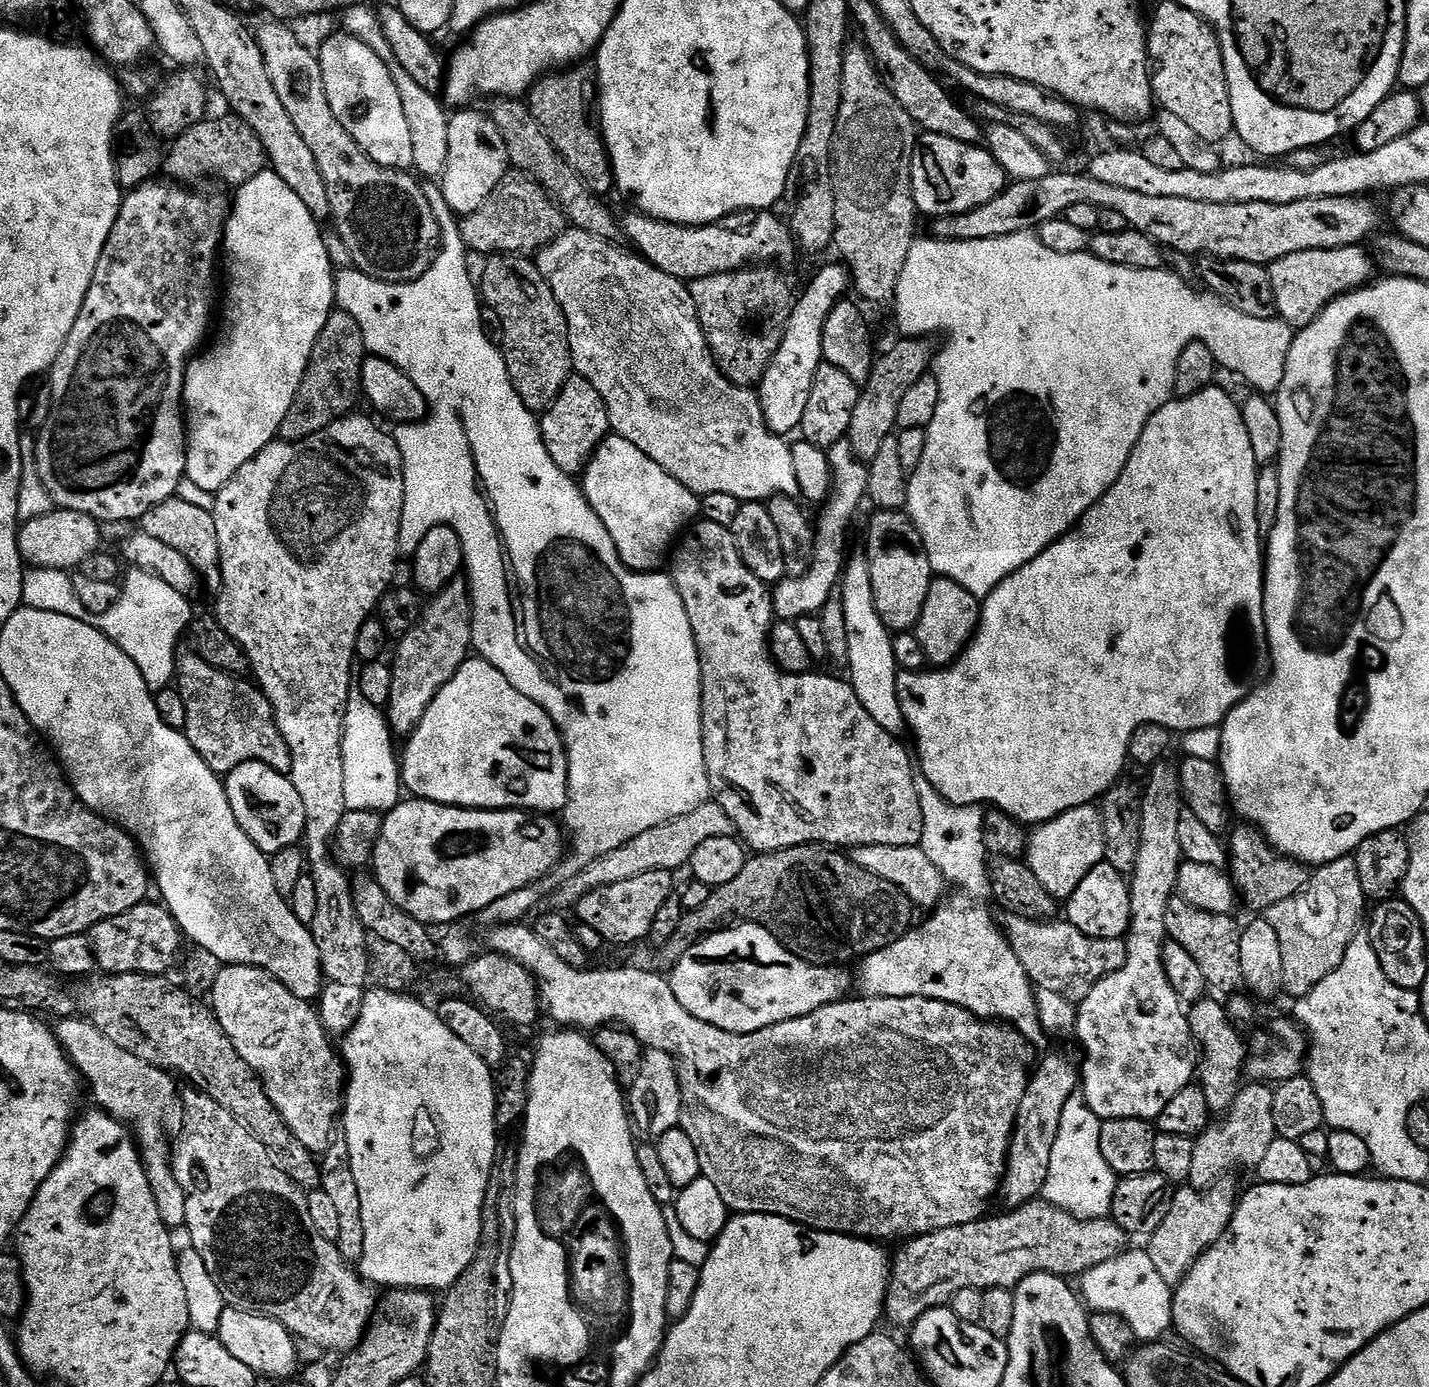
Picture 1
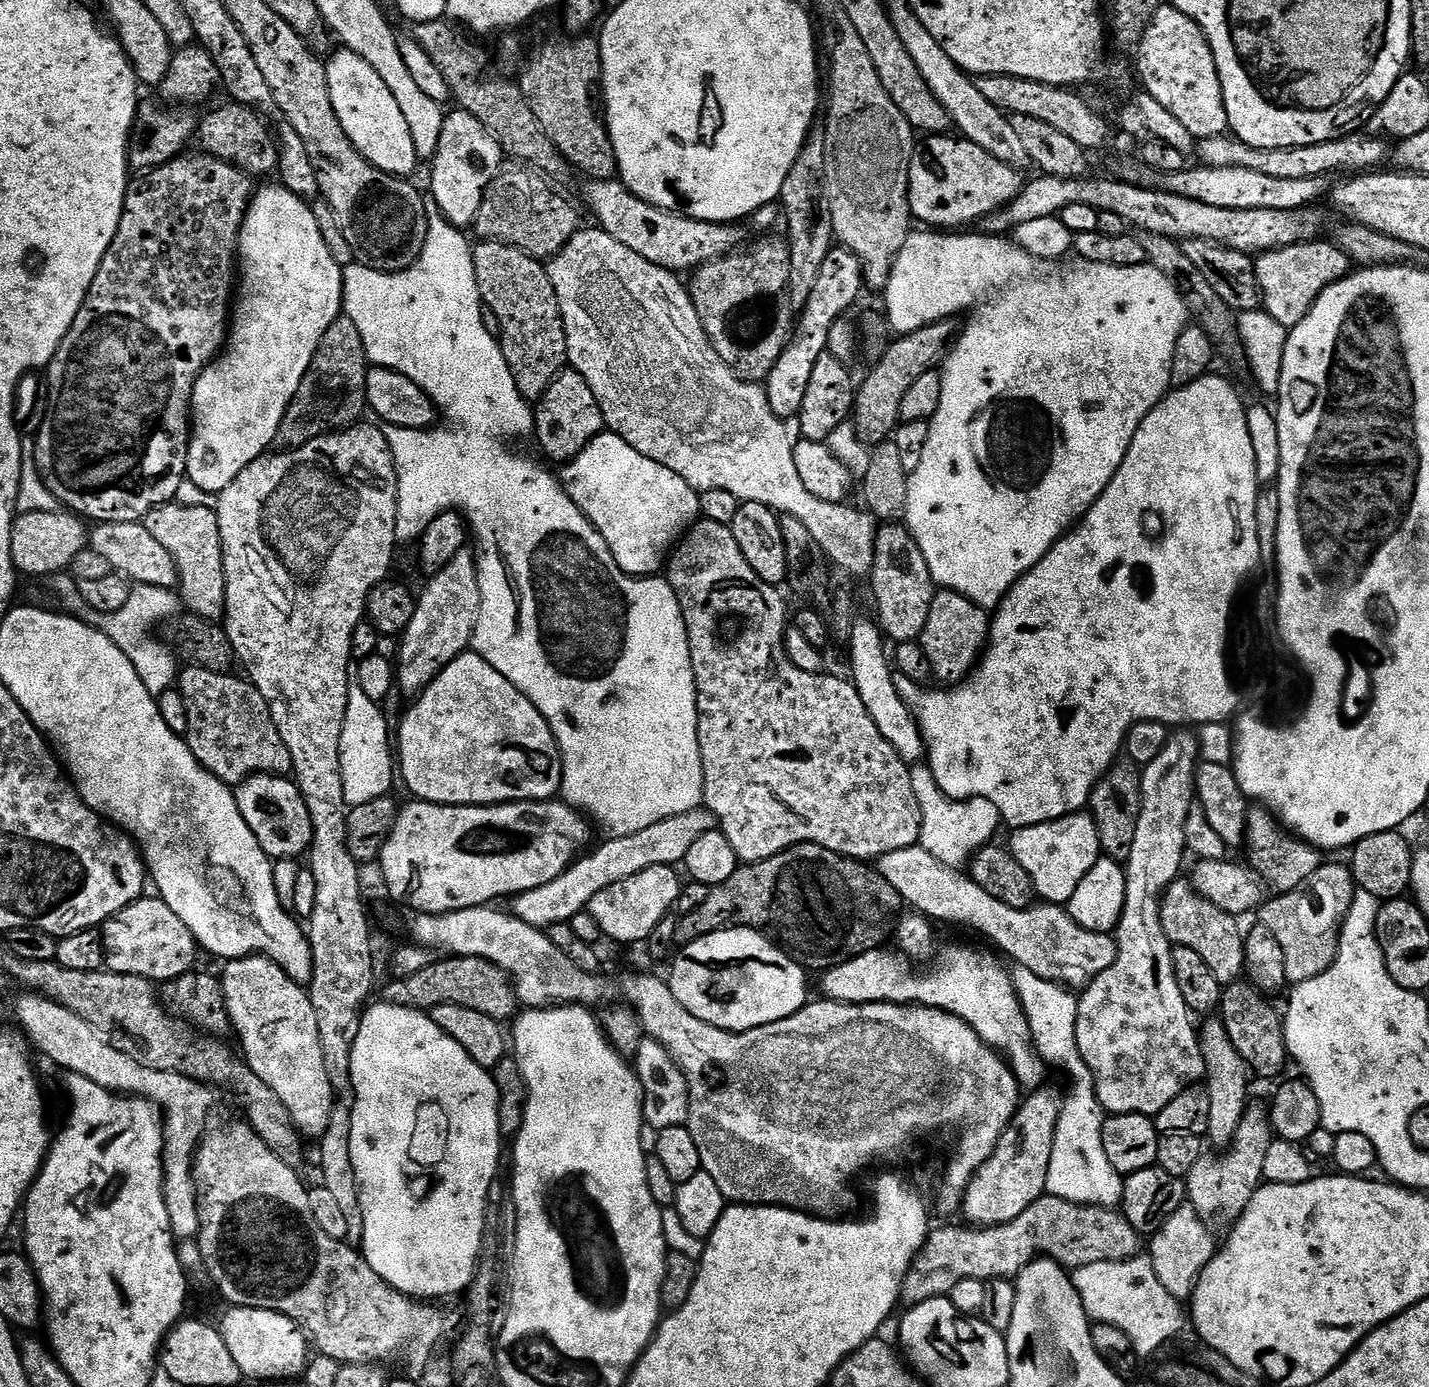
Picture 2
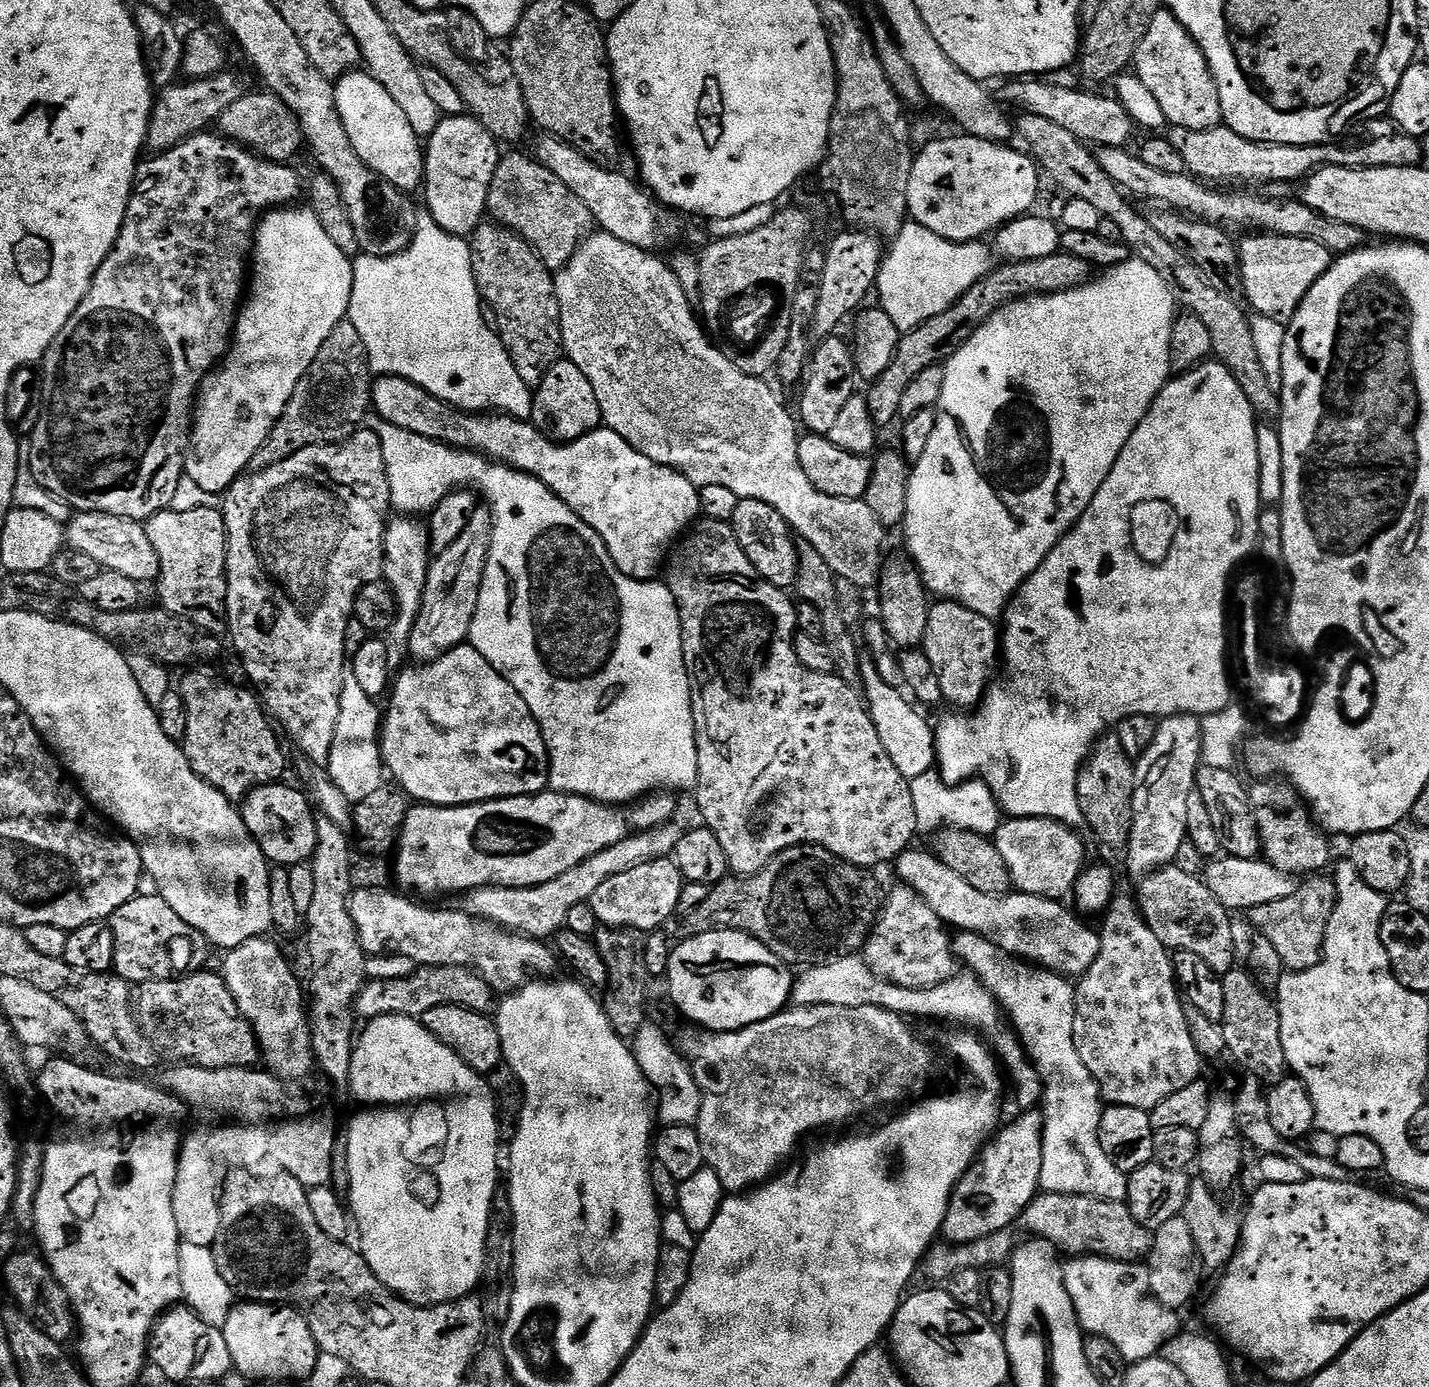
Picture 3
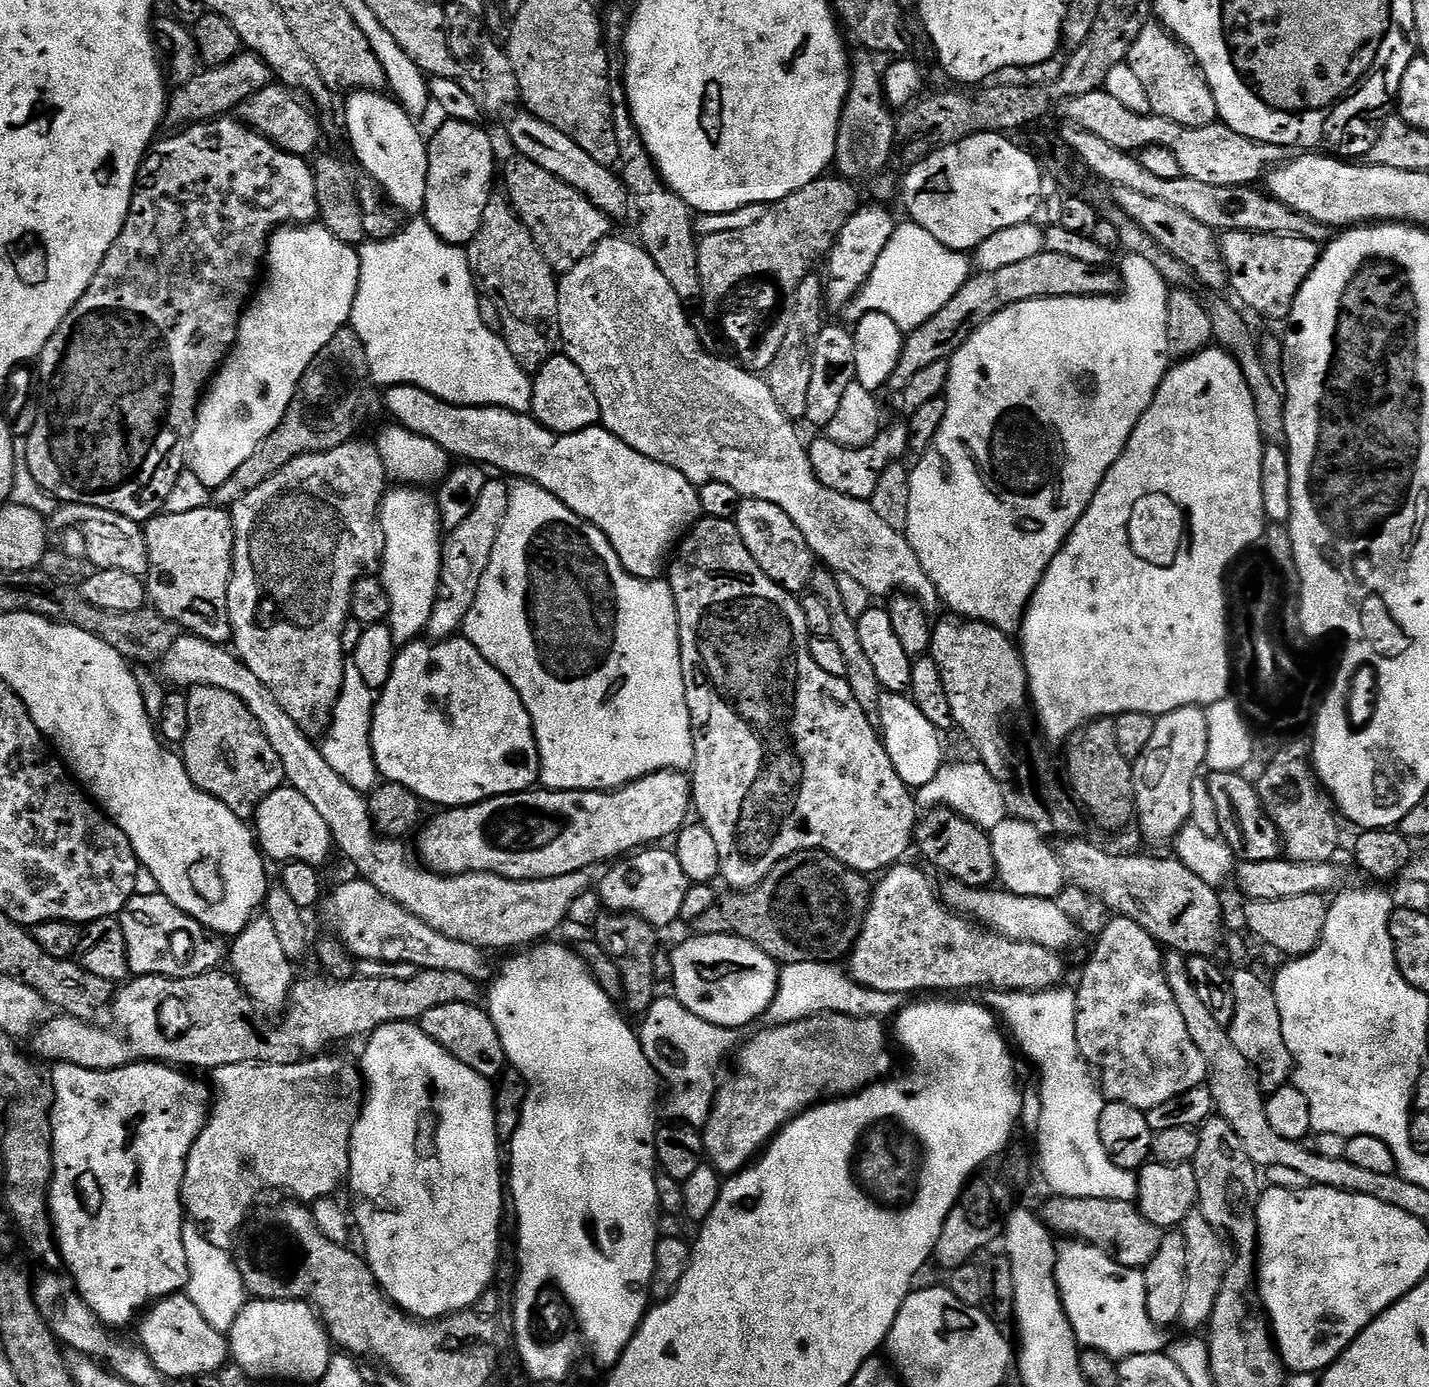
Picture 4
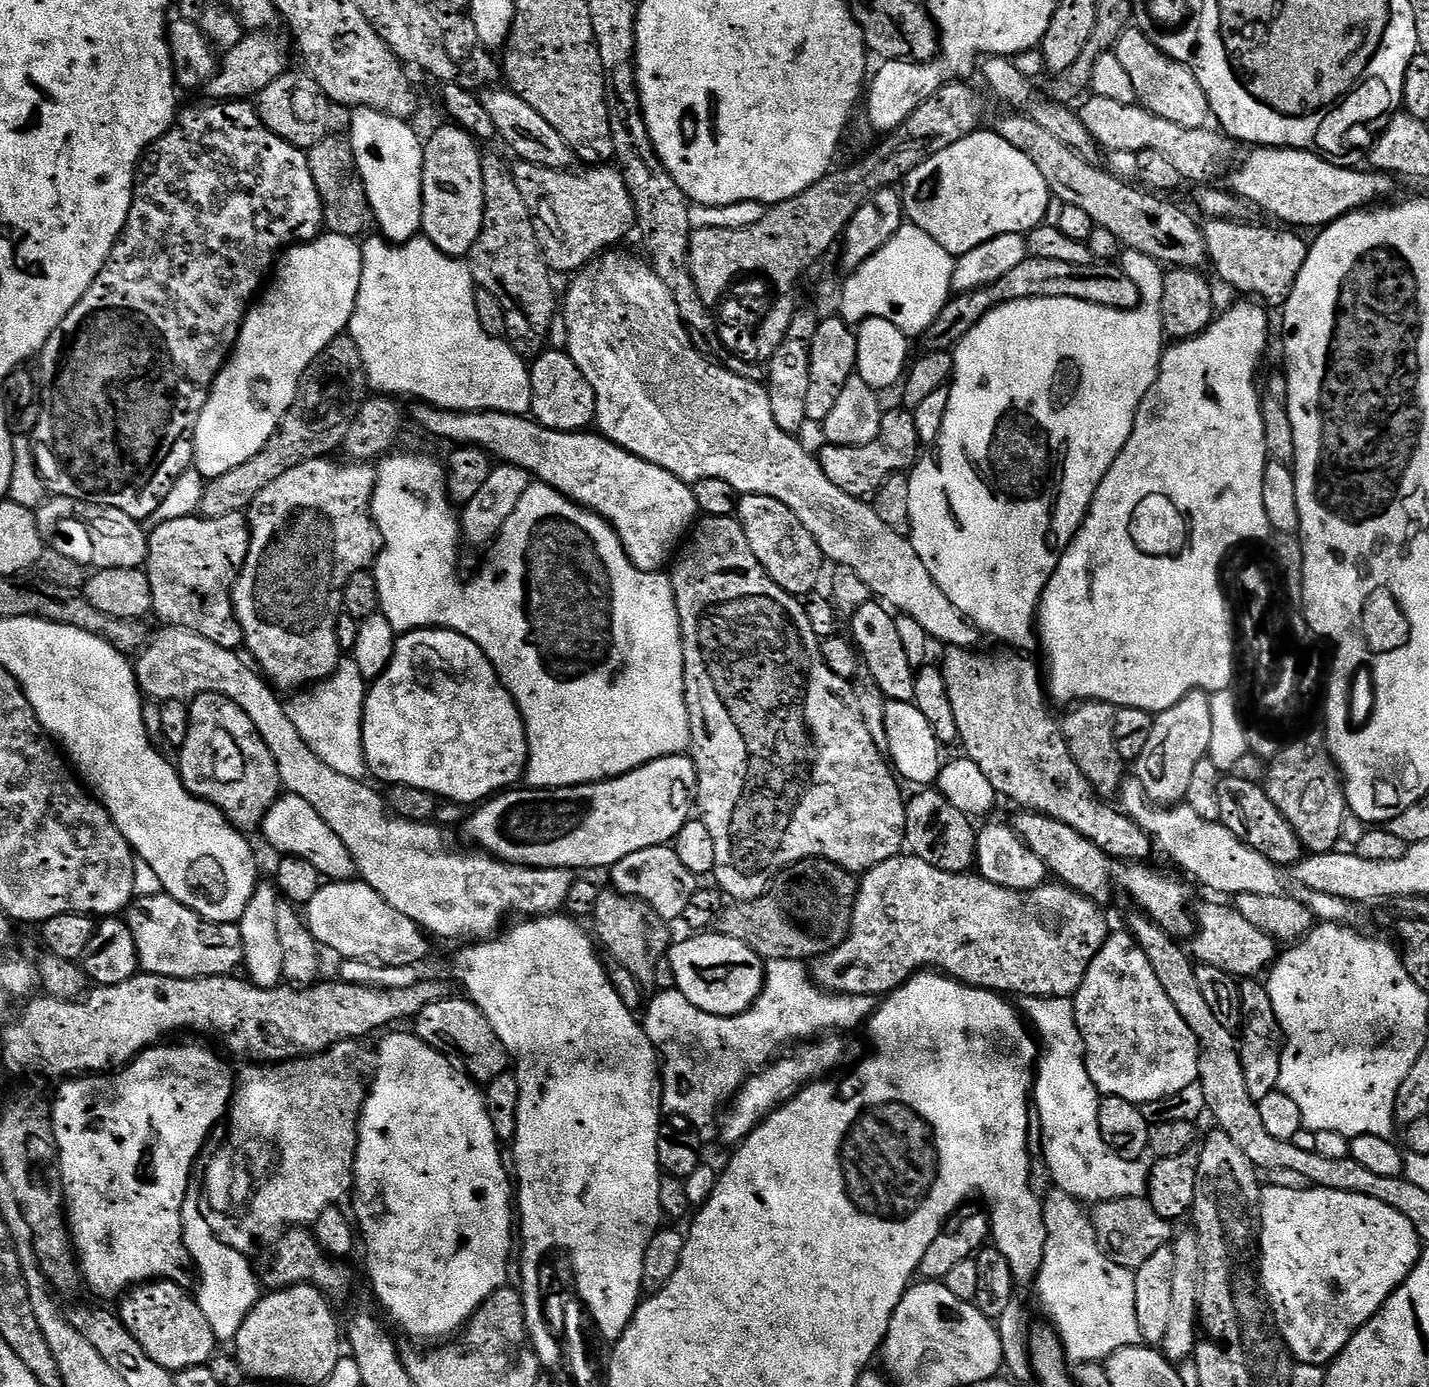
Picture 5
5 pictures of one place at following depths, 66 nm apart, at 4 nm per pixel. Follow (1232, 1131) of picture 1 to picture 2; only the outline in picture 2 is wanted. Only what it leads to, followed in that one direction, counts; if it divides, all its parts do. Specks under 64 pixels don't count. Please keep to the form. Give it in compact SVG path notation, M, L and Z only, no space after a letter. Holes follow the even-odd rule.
M1252 1102L1245 1107L1244 1117L1226 1151L1223 1154L1212 1154L1216 1156L1201 1155L1200 1160L1194 1162L1194 1170L1190 1170L1186 1177L1186 1200L1209 1228L1228 1230L1239 1222L1250 1198L1254 1198L1262 1186L1266 1150L1270 1150L1273 1139L1268 1108Z

